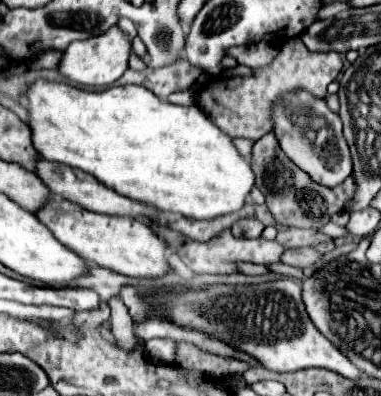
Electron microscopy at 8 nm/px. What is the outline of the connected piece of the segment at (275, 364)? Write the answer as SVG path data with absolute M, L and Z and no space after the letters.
M277 279L261 285L207 285L203 289L159 287L153 297L139 297L133 285L121 287L121 299L129 309L133 325L139 325L149 315L159 315L171 323L195 329L207 337L221 339L231 347L251 355L269 371L297 371L307 367L331 369L349 379L363 377L359 369L311 323L303 301L301 285L293 279Z

